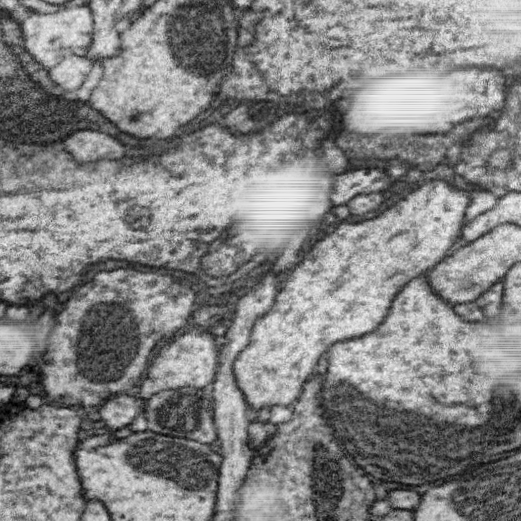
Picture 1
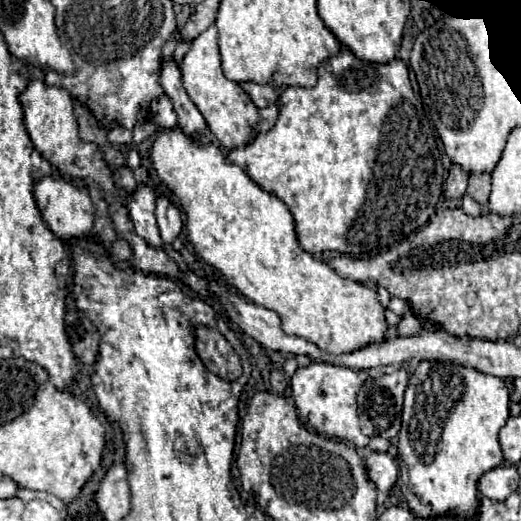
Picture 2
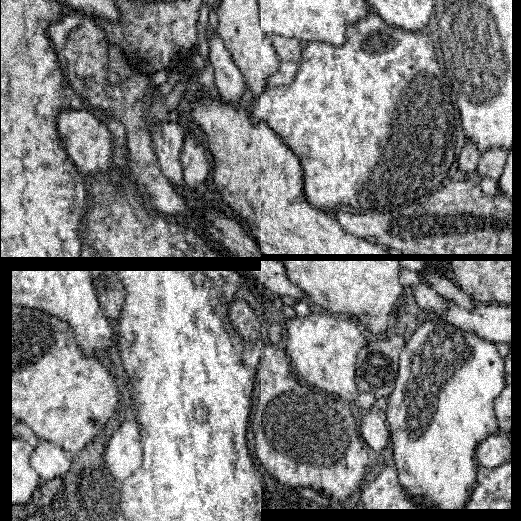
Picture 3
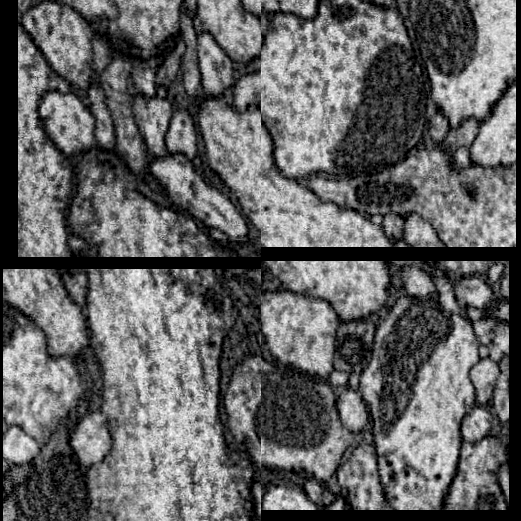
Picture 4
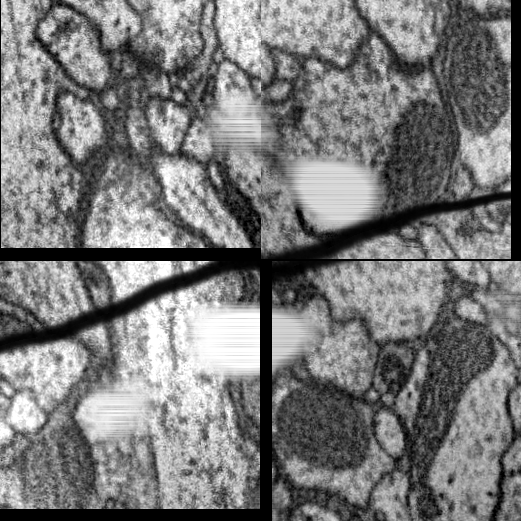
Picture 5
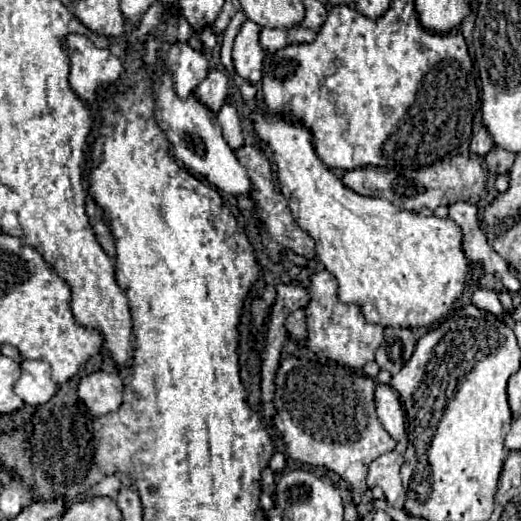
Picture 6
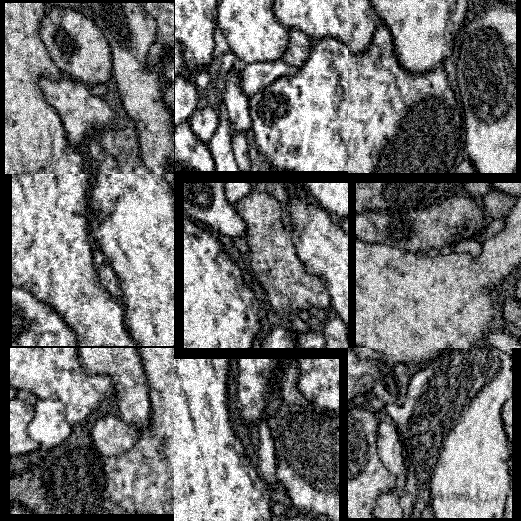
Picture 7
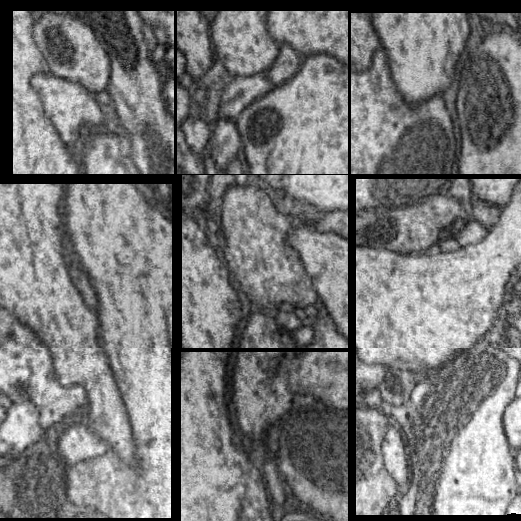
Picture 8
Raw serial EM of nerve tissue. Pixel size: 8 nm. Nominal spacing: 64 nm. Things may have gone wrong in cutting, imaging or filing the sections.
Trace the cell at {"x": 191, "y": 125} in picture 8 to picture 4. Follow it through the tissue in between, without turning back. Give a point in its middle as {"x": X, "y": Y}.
{"x": 182, "y": 136}

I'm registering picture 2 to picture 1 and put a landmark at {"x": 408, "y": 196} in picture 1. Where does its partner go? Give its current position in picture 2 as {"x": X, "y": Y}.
{"x": 157, "y": 180}

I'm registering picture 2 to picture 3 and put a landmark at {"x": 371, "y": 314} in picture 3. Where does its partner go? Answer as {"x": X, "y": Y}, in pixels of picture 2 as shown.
{"x": 369, "y": 358}

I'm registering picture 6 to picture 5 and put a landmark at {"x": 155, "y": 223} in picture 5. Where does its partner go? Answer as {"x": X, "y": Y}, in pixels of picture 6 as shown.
{"x": 167, "y": 173}

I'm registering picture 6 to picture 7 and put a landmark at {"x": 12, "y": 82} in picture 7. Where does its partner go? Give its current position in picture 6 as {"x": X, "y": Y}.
{"x": 20, "y": 26}

